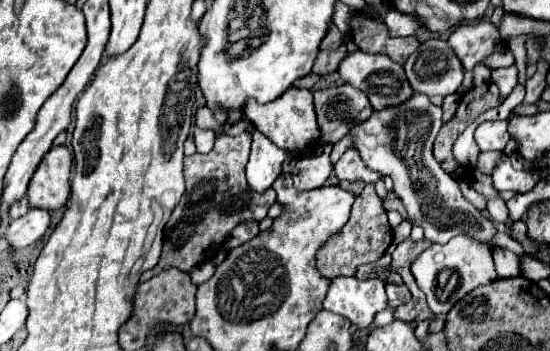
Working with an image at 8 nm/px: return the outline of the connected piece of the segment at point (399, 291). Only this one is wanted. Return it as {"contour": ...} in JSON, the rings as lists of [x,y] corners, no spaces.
{"contour":[[[387,284],[387,298],[389,298],[389,306],[397,308],[411,300],[411,292],[405,284]]]}

